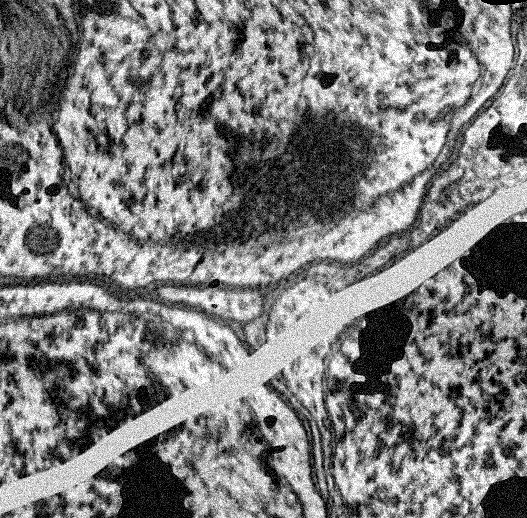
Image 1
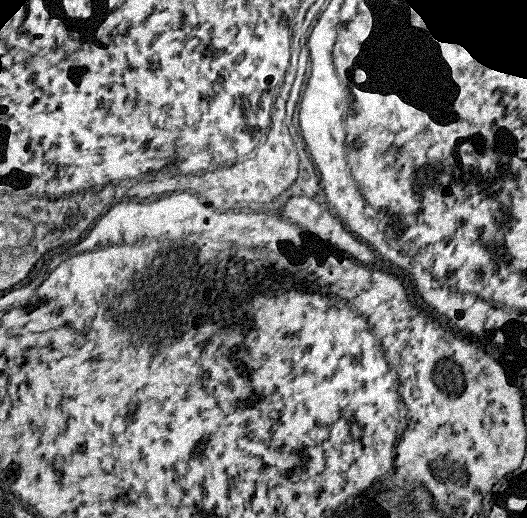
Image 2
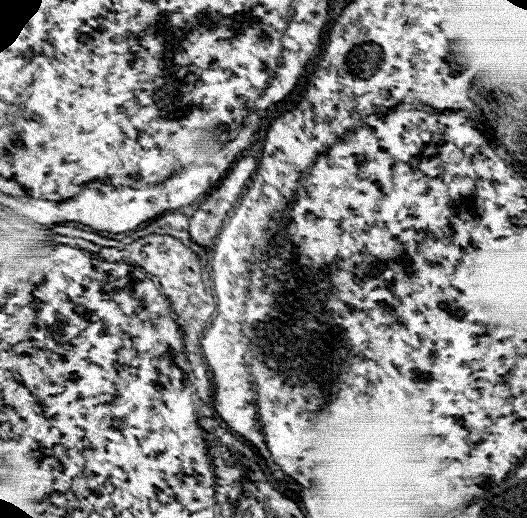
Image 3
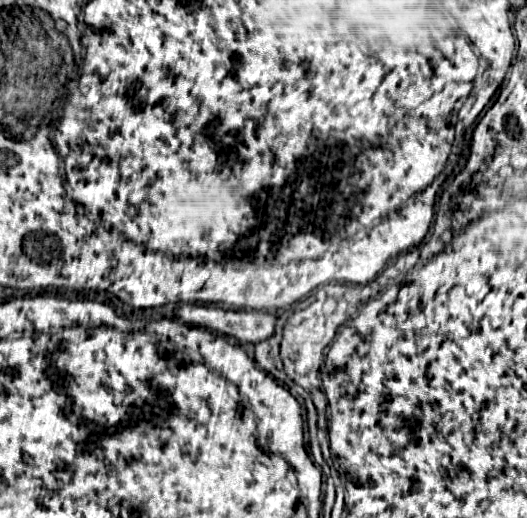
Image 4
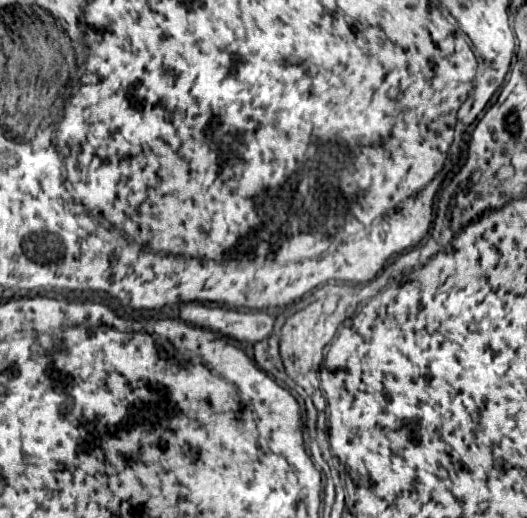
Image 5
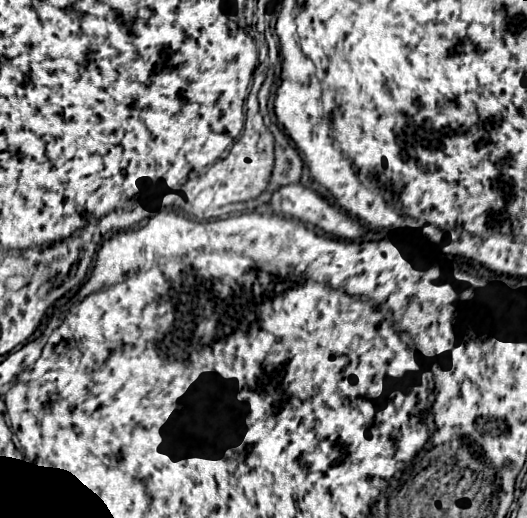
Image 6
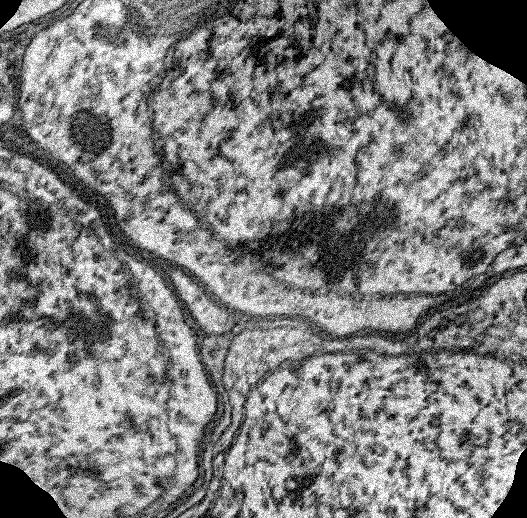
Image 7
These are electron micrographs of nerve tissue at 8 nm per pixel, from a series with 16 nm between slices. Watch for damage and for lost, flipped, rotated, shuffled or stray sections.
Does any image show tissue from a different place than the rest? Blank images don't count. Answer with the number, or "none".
none

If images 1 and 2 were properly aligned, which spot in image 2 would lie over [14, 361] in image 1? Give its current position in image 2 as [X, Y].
[522, 268]

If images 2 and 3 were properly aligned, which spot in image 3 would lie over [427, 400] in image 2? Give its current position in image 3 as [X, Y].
[390, 80]

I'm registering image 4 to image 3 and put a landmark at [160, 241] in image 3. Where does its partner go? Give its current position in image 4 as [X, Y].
[288, 361]

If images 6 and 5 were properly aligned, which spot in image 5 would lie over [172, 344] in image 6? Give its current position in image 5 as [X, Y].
[336, 156]

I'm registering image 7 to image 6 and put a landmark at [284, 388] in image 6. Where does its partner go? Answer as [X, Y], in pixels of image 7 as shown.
[293, 137]

